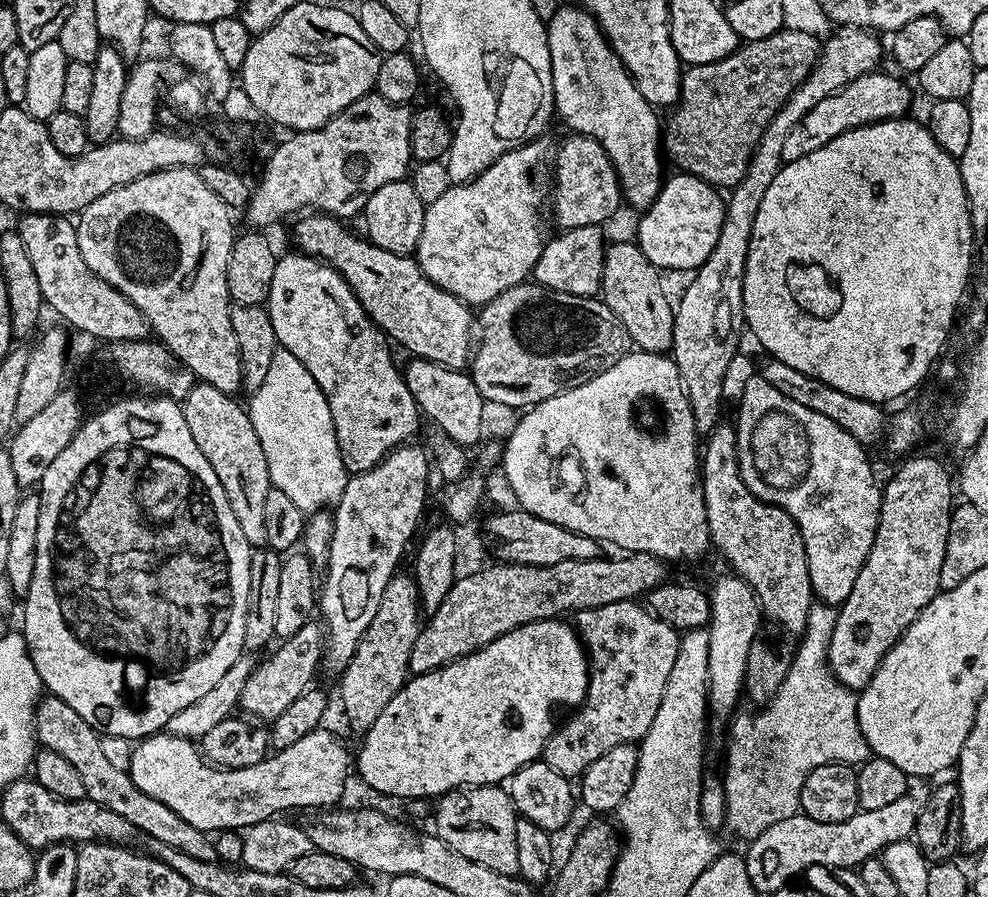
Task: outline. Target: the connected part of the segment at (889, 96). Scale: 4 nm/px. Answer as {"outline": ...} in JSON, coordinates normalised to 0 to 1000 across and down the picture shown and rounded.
{"outline":[[[895,79],[878,80],[852,100],[832,109],[832,114],[828,114],[828,118],[824,118],[824,123],[814,128],[812,136],[808,136],[800,145],[800,151],[791,162],[791,176],[795,181],[816,176],[816,172],[828,167],[828,163],[836,163],[836,158],[848,154],[848,149],[856,149],[856,145],[888,138],[890,134],[910,134],[918,130],[919,119],[923,116],[923,103],[910,89],[910,84],[902,85]]]}

